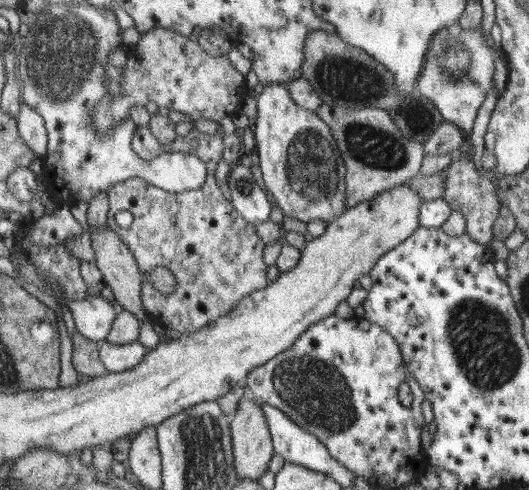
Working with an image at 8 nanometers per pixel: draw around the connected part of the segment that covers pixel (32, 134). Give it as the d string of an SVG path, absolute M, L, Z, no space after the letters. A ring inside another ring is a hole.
M24 102L21 103L18 113L20 137L40 159L46 155L48 141L44 121L35 108Z

